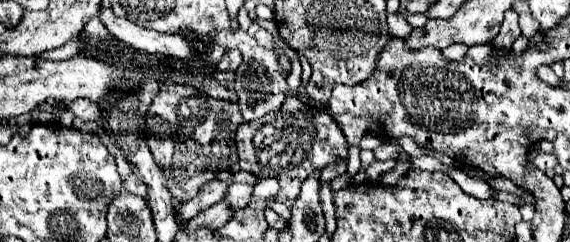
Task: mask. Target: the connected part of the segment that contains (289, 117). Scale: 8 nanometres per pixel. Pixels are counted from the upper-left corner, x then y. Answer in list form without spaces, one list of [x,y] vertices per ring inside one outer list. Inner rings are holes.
[[[287,96],[281,110],[269,112],[257,120],[243,122],[237,128],[237,154],[241,170],[251,172],[257,180],[279,178],[277,202],[293,208],[301,184],[311,172],[335,164],[337,160],[347,160],[349,144],[339,128],[339,124],[325,112],[303,104],[297,96]]]

